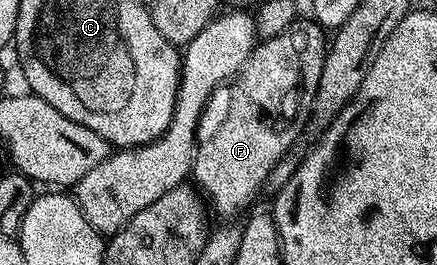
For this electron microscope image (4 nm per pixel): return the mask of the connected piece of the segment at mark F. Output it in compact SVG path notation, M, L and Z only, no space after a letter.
M296 19L289 30L281 30L277 38L256 43L251 56L230 85L231 101L227 104L227 117L204 144L202 141L196 147L193 180L195 176L194 183L212 213L215 211L219 216L246 213L255 195L264 191L273 166L277 166L280 158L292 151L295 132L291 128L271 128L275 124L275 115L298 84L303 87L304 105L310 106L314 102L329 47L325 29L314 19L303 19Z

